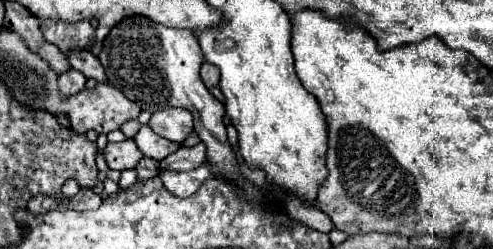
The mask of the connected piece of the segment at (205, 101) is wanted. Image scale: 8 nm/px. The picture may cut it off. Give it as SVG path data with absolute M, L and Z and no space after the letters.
M128 16L124 20L120 20L110 34L104 38L102 42L102 52L100 52L100 62L106 68L108 80L112 86L116 86L118 90L122 90L126 94L126 98L130 98L132 102L136 102L142 110L146 112L158 112L164 106L182 106L186 110L192 112L194 116L194 130L198 132L200 140L206 144L208 148L208 160L212 166L216 166L216 170L220 174L224 174L226 178L232 180L232 176L236 176L236 152L232 150L232 146L226 140L226 126L222 122L224 118L224 106L222 102L218 102L204 86L204 82L200 80L200 64L204 62L202 52L200 52L200 44L196 40L196 36L190 30L182 30L182 28L166 28L164 24L158 24L146 16Z

